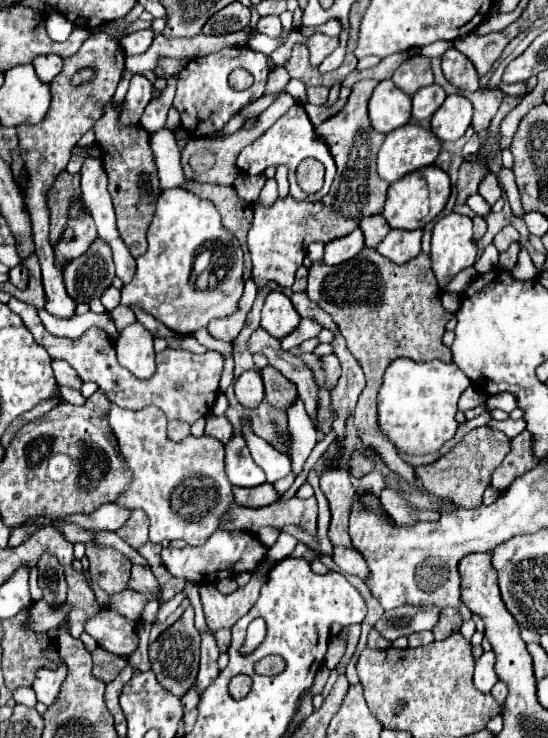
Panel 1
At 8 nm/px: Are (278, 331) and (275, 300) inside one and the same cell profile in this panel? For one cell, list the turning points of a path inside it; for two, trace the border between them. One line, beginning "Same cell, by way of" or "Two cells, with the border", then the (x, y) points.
Same cell, by way of (280, 331), (284, 310)

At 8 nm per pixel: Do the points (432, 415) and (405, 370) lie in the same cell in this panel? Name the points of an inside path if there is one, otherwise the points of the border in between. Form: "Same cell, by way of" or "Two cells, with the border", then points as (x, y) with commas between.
Same cell, by way of (414, 399)

